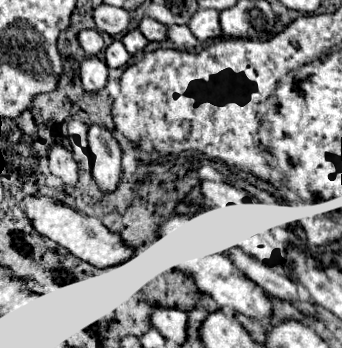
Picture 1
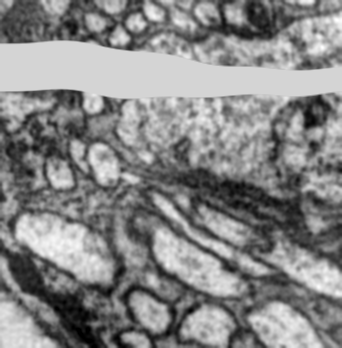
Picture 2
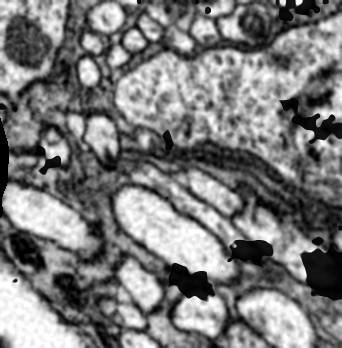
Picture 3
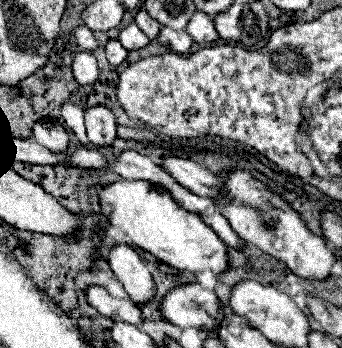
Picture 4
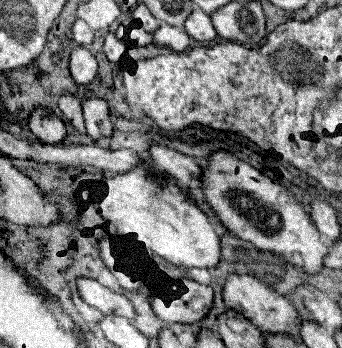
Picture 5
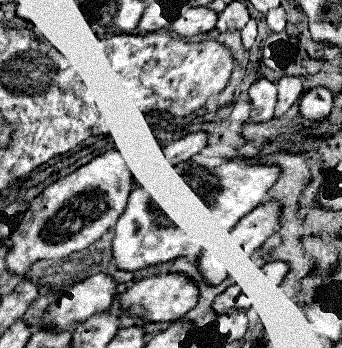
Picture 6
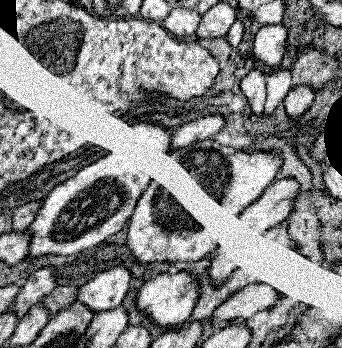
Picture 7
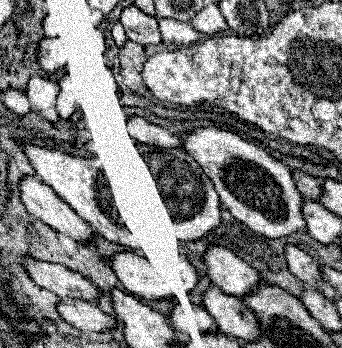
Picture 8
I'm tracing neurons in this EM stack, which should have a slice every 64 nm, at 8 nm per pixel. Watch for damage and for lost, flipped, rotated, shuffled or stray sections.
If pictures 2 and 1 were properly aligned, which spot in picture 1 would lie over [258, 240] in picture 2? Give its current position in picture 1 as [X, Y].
[264, 238]

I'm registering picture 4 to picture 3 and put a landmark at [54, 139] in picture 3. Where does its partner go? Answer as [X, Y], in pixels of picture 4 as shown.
[54, 139]

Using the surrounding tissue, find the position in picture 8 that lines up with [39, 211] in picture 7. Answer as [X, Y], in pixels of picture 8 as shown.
[300, 192]

